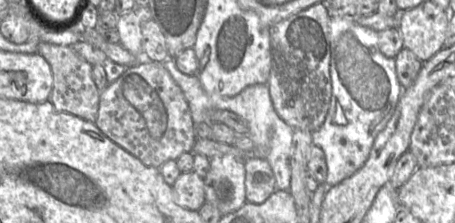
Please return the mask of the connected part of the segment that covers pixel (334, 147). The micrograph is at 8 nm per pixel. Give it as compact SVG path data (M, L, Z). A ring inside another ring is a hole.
M354 16L331 17L329 27L329 40L331 52L330 54L330 77L332 84L331 102L323 124L317 131L312 131L311 133L313 134L313 145L318 145L325 154L327 164L327 176L325 184L327 186L335 186L342 182L343 180L347 179L348 177L352 176L364 165L364 163L368 159L368 156L370 154L371 148L373 146L377 134L385 127L386 123L391 118L405 89L403 89L403 87L400 85L398 81L396 74L395 59L384 56L379 50L378 32L368 27L359 25L354 21Z

